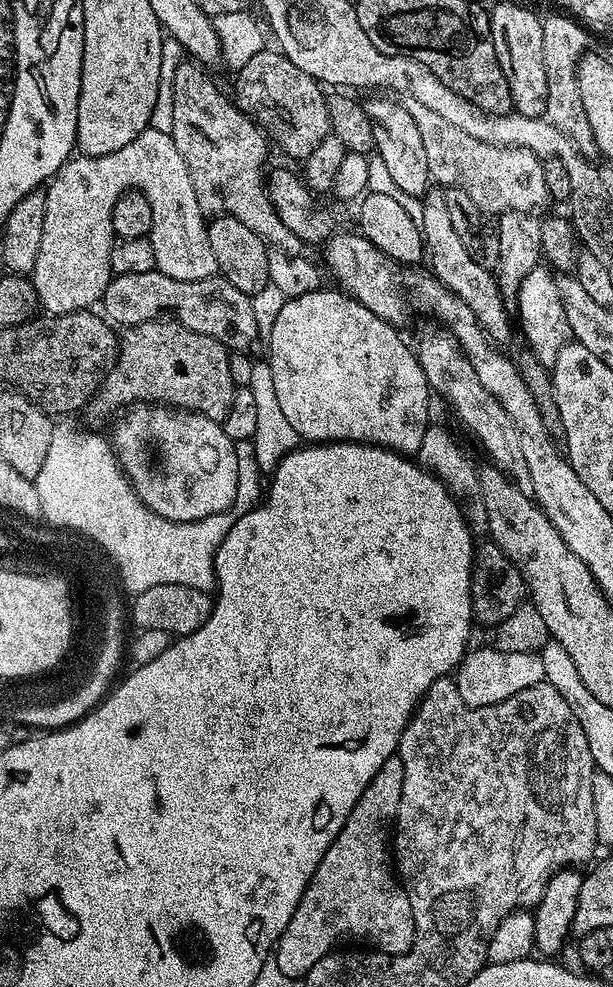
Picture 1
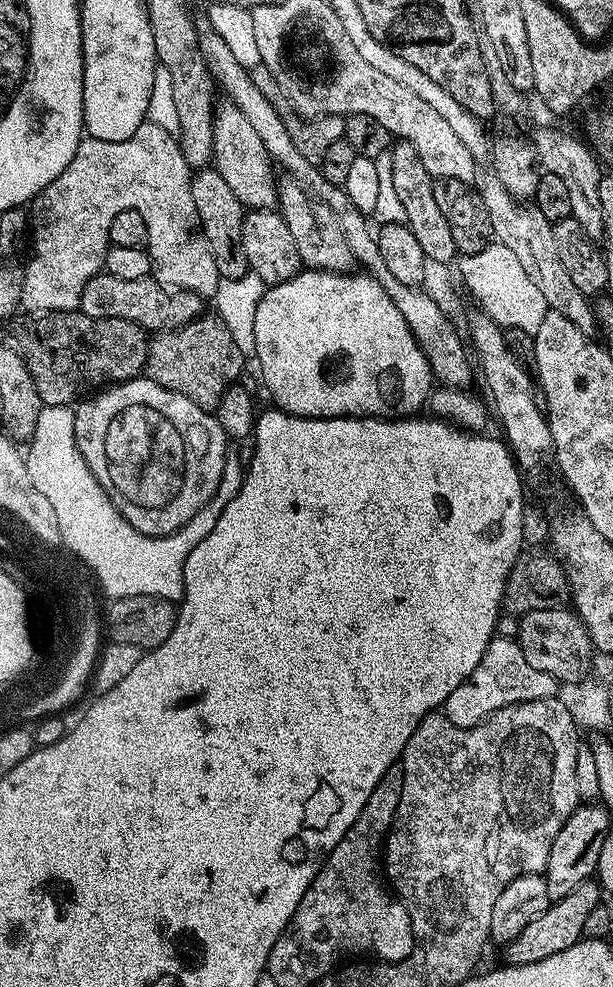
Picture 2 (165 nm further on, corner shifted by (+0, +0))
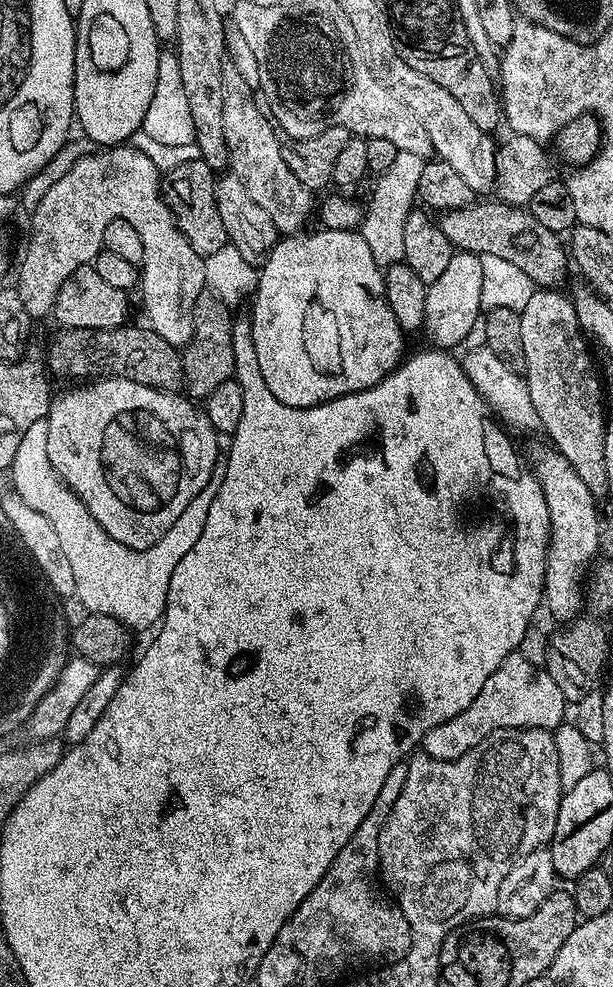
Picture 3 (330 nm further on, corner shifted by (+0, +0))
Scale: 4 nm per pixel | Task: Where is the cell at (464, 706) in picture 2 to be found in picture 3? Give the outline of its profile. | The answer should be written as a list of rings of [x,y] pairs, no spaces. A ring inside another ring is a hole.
[[[513,654],[504,659],[502,666],[498,666],[498,670],[494,670],[494,674],[486,678],[482,690],[478,690],[478,698],[474,698],[474,702],[470,702],[470,706],[466,706],[462,714],[454,714],[454,718],[434,726],[434,730],[424,735],[422,741],[424,753],[430,758],[439,760],[457,760],[462,758],[462,754],[478,746],[478,742],[482,742],[482,738],[486,738],[494,730],[503,728],[554,730],[559,726],[565,719],[566,701],[562,690],[558,690],[558,682],[554,682],[554,678],[550,678],[546,670],[540,669],[539,672],[526,657],[520,655]]]

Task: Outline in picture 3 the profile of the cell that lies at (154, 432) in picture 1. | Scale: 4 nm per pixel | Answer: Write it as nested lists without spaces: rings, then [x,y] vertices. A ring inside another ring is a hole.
[[[96,378],[69,388],[72,388],[69,392],[61,396],[59,393],[48,408],[48,460],[110,538],[134,550],[154,546],[178,522],[194,494],[213,479],[212,471],[215,468],[217,471],[216,455],[219,452],[221,455],[222,448],[216,445],[218,433],[207,411],[203,407],[195,408],[187,395],[163,392],[148,384],[119,378]]]

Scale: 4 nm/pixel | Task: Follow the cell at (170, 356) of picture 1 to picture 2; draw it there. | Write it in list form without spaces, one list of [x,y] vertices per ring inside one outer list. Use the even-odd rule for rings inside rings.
[[[201,314],[197,320],[191,320],[186,326],[175,328],[169,332],[155,333],[148,342],[147,379],[158,382],[158,386],[166,386],[166,390],[174,390],[174,394],[182,394],[190,398],[200,408],[215,409],[216,403],[231,384],[241,379],[240,371],[246,364],[246,357],[238,350],[234,337],[226,328],[225,322],[216,314]]]

